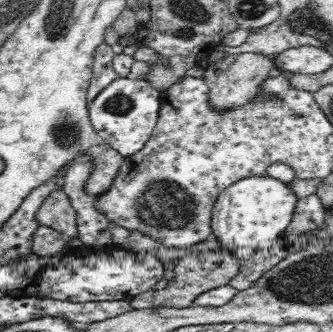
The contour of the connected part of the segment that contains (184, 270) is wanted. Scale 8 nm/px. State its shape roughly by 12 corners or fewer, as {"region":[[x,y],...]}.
{"region":[[227,249],[180,255],[167,288],[130,301],[134,310],[192,307],[229,286],[240,261]]}

